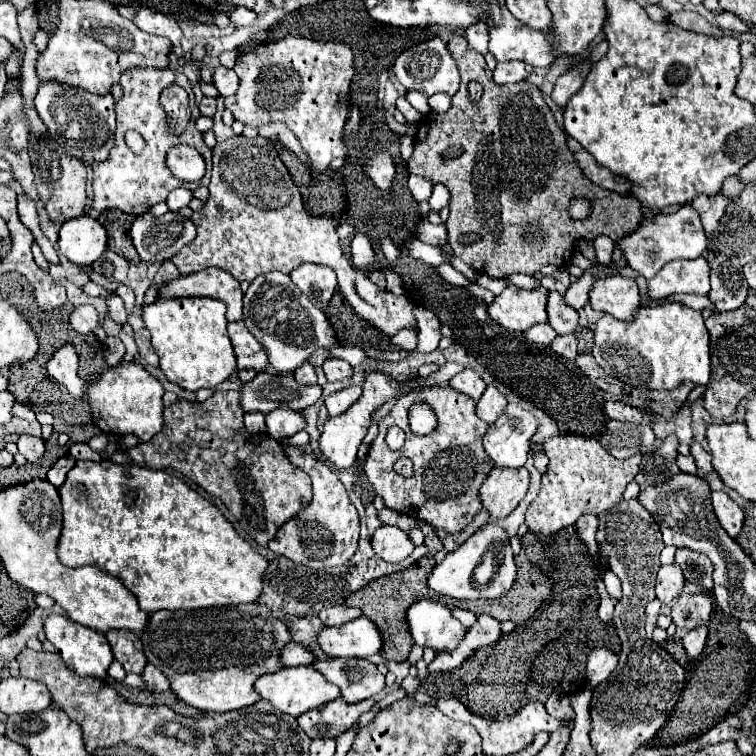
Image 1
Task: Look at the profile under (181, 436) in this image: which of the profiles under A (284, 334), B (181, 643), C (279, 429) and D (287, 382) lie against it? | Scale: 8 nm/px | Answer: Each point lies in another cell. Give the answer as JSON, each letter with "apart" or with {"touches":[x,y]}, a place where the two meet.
{"A":"apart","B":"apart","C":{"touches":[271,437]},"D":{"touches":[240,402]}}

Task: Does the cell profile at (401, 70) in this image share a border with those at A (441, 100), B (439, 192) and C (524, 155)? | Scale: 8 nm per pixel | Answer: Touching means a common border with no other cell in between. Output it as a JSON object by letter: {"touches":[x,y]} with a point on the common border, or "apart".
{"A":{"touches":[440,92]},"B":"apart","C":{"touches":[457,68]}}

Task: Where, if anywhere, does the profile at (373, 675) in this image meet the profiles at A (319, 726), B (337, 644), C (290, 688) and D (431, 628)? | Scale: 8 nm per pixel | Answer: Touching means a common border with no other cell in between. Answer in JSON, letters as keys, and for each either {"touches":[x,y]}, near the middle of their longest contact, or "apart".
{"A":{"touches":[357,701]},"B":{"touches":[349,657]},"C":{"touches":[327,679]},"D":"apart"}

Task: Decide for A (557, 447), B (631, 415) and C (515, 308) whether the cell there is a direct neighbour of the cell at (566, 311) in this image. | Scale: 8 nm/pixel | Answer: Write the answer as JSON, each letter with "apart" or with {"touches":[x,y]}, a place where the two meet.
{"A":"apart","B":"apart","C":{"touches":[546,306]}}

